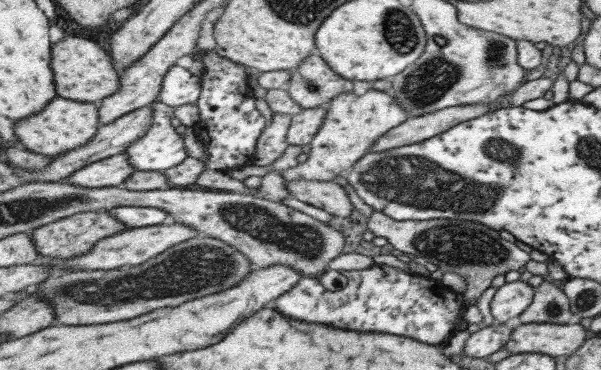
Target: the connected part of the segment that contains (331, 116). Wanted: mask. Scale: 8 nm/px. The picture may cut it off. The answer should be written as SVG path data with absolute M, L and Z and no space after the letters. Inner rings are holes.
M367 90L361 96L351 92L342 93L327 103L322 124L317 134L309 141L309 152L302 163L278 172L284 181L313 179L334 181L340 171L351 167L374 145L375 140L385 135L392 127L397 127L408 117L407 112L386 92Z

